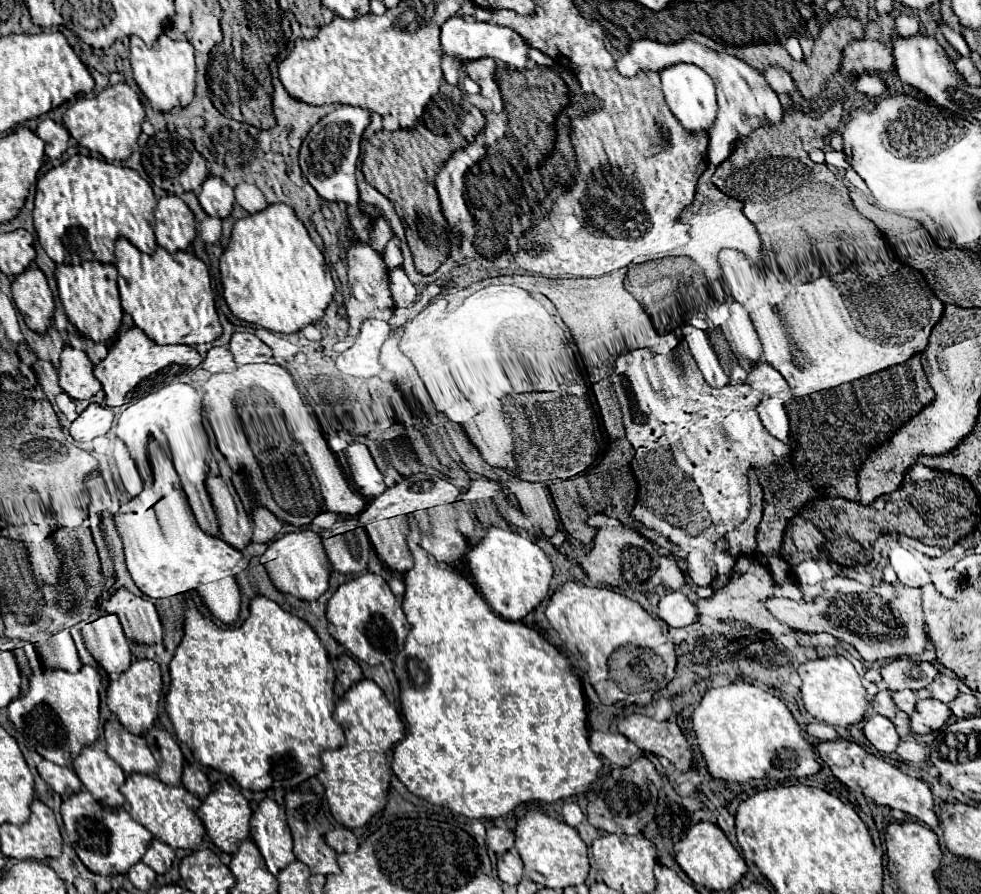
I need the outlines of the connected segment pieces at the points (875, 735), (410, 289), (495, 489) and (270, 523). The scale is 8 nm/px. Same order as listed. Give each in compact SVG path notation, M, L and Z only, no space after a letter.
M883 715L867 717L863 733L869 739L869 743L881 753L893 753L899 745L899 735L895 731L895 725Z
M393 269L389 273L389 279L391 279L391 285L389 285L391 295L393 295L393 301L397 307L407 307L417 299L417 289L409 281L409 277L405 275L403 269Z
M475 479L475 481L471 481L469 491L461 495L461 499L465 499L465 501L489 499L489 497L495 497L495 493L499 493L499 491L501 491L501 487L499 487L495 481L489 481L489 479Z
M257 507L253 511L253 543L269 543L275 539L275 535L281 531L281 523L277 521L277 517L265 509L265 507Z

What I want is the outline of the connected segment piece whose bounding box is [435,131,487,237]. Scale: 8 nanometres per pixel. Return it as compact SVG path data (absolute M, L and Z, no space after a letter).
M481 131L475 143L471 143L467 149L455 151L451 159L443 165L443 169L435 175L435 187L441 199L441 209L455 237L461 237L461 223L469 219L469 211L463 199L465 173L471 163L477 163L479 159L485 157L487 157L487 143L485 133Z

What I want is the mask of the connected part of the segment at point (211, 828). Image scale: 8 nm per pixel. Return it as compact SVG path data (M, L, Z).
M221 781L217 783L215 791L211 791L199 811L197 811L201 823L205 825L205 831L207 835L211 837L211 841L215 843L215 847L219 847L221 851L233 855L239 847L241 841L249 839L249 819L251 819L251 807L249 807L249 801L243 797L243 793L235 787L231 787L227 781Z

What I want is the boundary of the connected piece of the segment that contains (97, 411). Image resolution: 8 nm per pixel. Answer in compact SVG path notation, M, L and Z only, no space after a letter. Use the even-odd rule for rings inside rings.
M91 403L69 427L69 433L75 441L93 441L95 437L105 435L111 429L113 411Z

